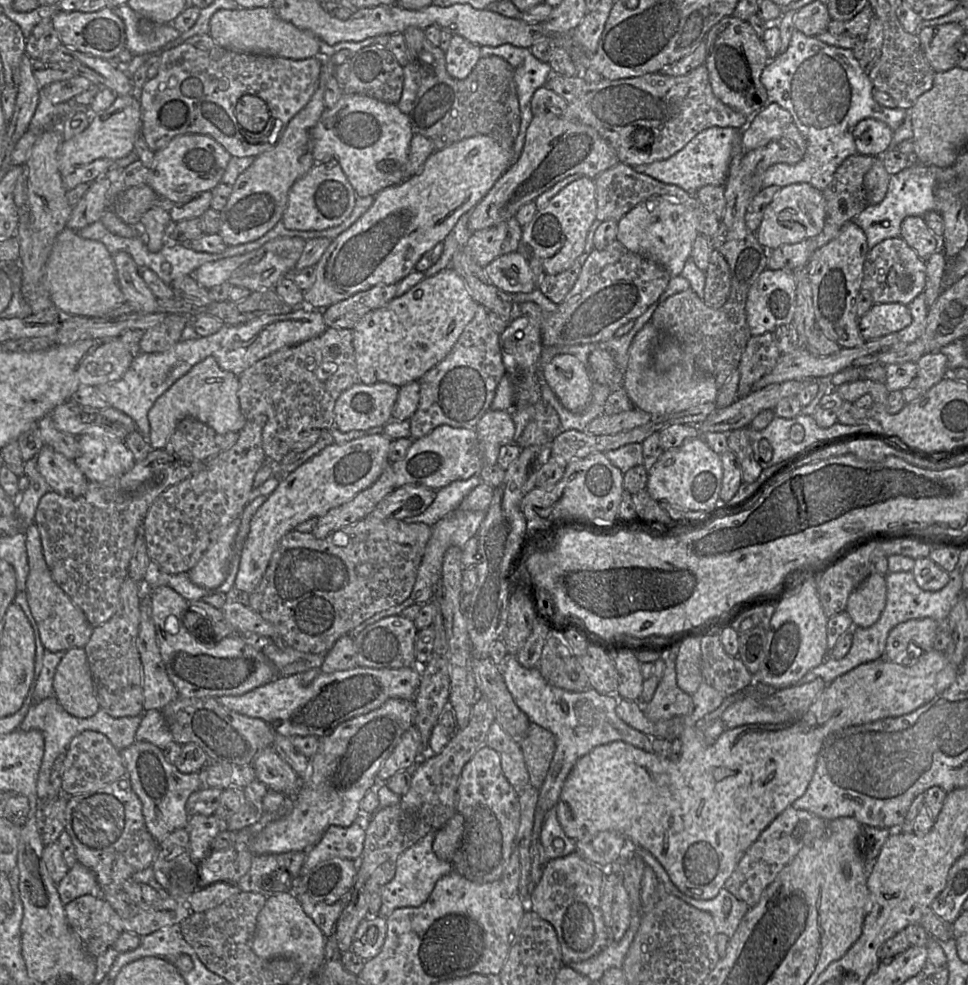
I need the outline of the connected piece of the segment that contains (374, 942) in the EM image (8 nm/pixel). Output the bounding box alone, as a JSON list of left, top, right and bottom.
[350,916,386,961]

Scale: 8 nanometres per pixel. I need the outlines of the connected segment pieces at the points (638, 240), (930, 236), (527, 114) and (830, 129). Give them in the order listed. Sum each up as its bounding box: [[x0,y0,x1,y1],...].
[[616,195,698,277],[901,216,941,262],[482,44,552,162],[760,29,913,191]]

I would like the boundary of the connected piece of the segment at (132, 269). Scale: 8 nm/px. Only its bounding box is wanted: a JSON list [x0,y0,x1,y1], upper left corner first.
[113,251,157,313]

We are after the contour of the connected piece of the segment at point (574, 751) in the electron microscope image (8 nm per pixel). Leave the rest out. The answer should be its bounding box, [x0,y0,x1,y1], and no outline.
[500,656,653,866]

